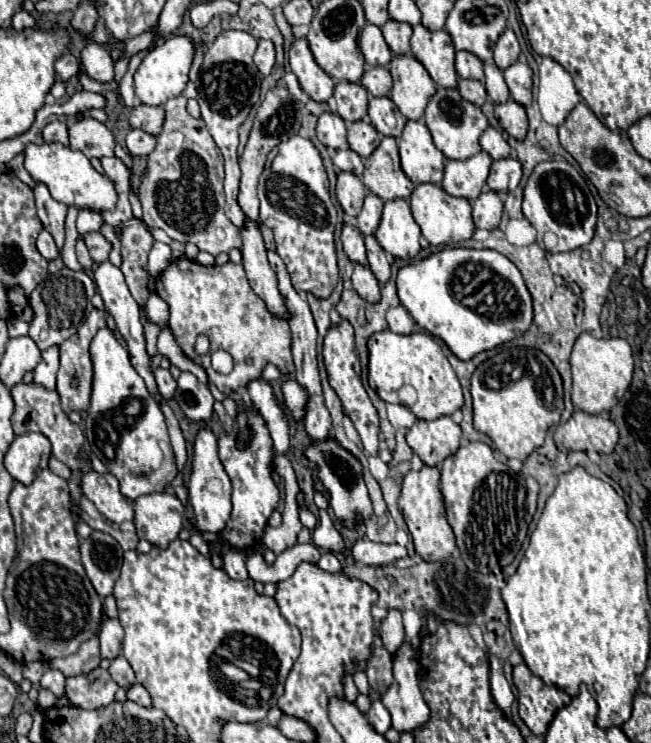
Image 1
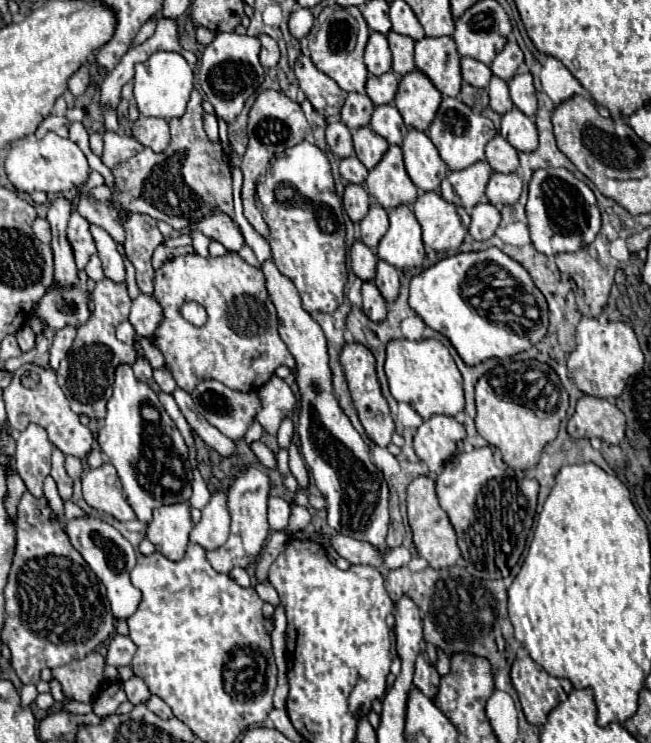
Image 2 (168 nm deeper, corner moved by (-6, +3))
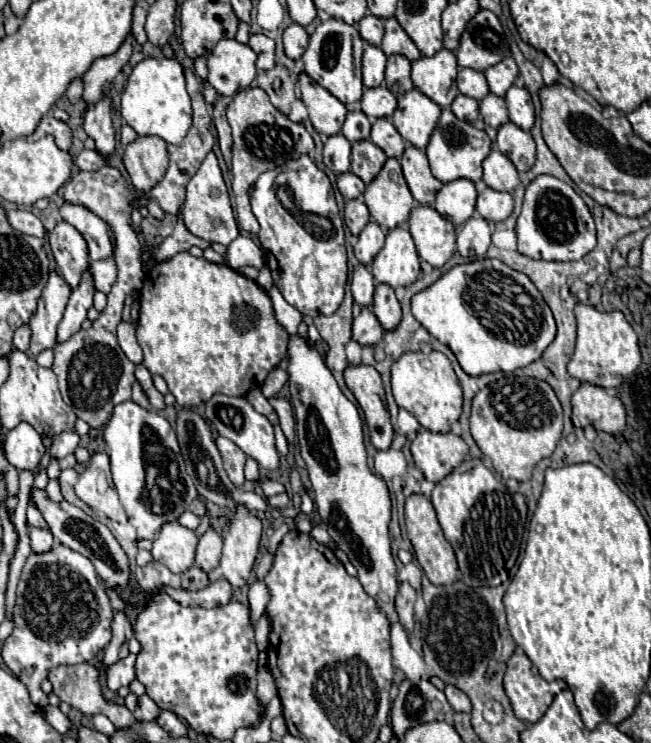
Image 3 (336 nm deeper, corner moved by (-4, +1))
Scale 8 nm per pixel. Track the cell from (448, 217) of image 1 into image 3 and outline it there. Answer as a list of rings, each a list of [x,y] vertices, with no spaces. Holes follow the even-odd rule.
[[[418,205],[410,213],[410,233],[420,259],[442,267],[456,251],[456,227],[430,205]]]

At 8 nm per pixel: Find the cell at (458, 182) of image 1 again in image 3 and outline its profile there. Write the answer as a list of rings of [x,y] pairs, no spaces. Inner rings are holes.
[[[456,179],[446,183],[438,191],[434,207],[440,215],[452,219],[452,223],[460,227],[466,219],[472,217],[476,209],[476,185],[470,179]]]

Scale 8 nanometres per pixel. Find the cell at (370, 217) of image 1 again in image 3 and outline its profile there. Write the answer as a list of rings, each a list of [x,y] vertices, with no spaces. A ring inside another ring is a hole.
[[[370,221],[358,235],[358,241],[354,245],[356,259],[364,265],[370,265],[374,255],[382,249],[384,245],[384,231],[376,221]]]

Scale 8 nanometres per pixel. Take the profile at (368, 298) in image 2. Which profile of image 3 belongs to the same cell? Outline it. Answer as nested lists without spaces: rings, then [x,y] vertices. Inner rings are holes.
[[[362,307],[360,313],[354,317],[352,337],[360,345],[374,345],[382,339],[382,335],[384,335],[384,329],[382,329],[380,321],[376,319],[374,311],[370,307]]]

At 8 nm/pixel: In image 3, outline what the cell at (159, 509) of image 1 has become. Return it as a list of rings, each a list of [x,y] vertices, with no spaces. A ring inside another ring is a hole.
[[[170,521],[160,527],[154,539],[152,555],[172,573],[184,573],[190,565],[194,565],[196,543],[198,539],[192,529],[180,525],[180,521]]]

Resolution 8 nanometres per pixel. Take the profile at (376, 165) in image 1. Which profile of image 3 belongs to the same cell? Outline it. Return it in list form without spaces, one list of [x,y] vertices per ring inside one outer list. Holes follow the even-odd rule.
[[[386,159],[380,173],[366,185],[364,201],[372,219],[384,229],[394,229],[408,221],[414,197],[406,185],[398,159]]]

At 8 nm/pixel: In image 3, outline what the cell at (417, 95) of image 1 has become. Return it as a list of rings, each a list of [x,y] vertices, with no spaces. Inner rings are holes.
[[[410,89],[408,93],[398,97],[398,107],[392,115],[392,121],[398,133],[408,143],[424,149],[430,141],[430,135],[438,123],[440,113],[440,105],[436,105],[422,91]]]

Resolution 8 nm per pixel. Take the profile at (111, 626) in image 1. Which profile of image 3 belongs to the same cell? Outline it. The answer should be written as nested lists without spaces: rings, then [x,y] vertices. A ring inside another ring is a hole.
[[[130,653],[128,657],[108,667],[108,687],[112,691],[116,691],[122,685],[128,685],[134,679],[134,661],[136,661],[136,655]]]

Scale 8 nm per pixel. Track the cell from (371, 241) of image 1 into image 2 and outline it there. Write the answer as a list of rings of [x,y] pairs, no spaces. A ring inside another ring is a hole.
[[[378,261],[374,285],[378,287],[378,291],[382,293],[382,297],[384,297],[386,301],[396,301],[396,297],[398,297],[398,293],[400,293],[398,271],[396,271],[392,265],[388,265],[386,261]]]

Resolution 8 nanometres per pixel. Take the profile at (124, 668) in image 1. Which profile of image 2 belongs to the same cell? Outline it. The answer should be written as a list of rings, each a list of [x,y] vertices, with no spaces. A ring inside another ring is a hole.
[[[132,677],[128,681],[124,681],[124,691],[128,695],[128,701],[132,705],[140,705],[140,703],[146,703],[150,699],[150,689],[146,687],[146,683],[140,679],[140,677]]]

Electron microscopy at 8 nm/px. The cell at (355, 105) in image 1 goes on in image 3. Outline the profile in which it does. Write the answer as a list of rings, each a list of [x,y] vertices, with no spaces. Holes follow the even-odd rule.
[[[348,111],[346,121],[342,125],[342,133],[350,143],[368,139],[370,137],[370,121],[368,121],[366,113],[364,111]]]

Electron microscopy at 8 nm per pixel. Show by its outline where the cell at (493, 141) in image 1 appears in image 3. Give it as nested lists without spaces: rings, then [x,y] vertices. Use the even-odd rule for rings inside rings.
[[[498,149],[490,151],[490,155],[484,159],[482,167],[484,167],[484,177],[482,179],[492,189],[514,191],[520,185],[518,171],[516,171],[514,163],[504,153],[500,153]]]

